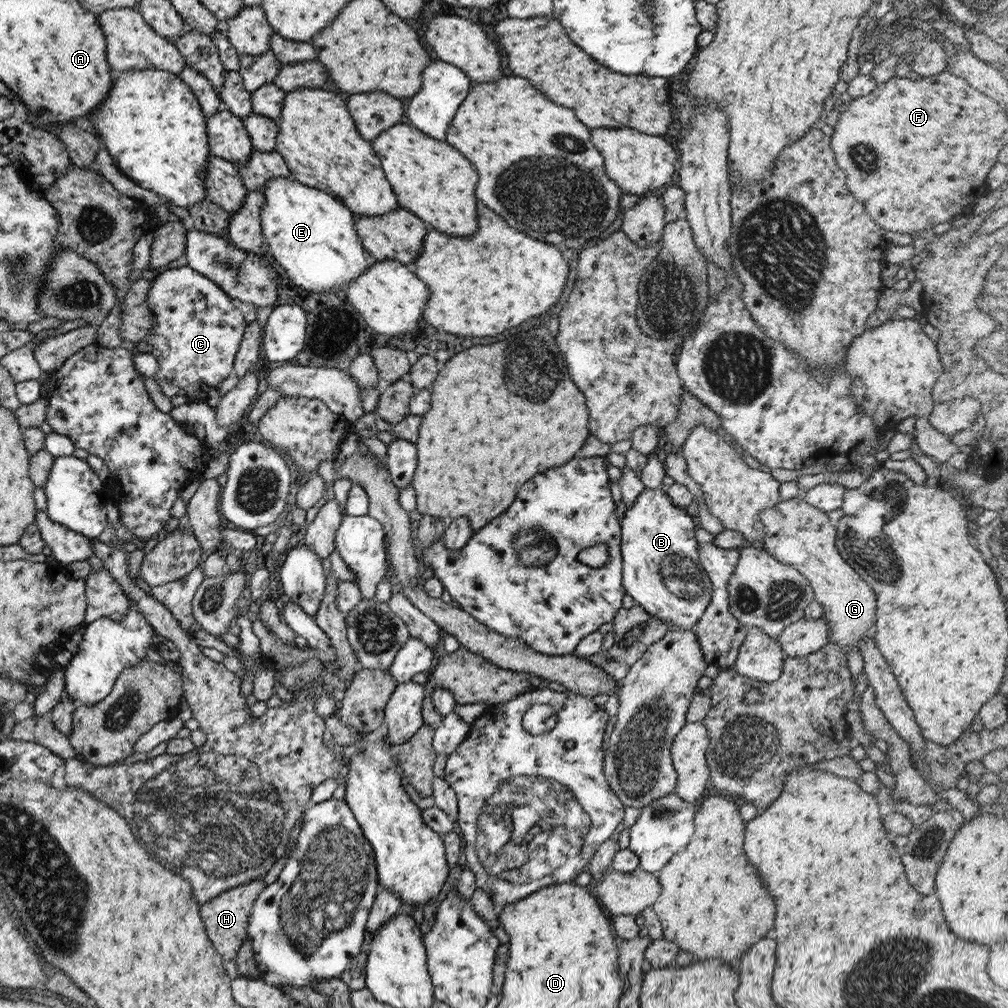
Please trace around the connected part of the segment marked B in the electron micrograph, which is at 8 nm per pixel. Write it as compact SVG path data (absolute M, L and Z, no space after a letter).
M664 487L644 488L628 509L623 509L620 524L621 588L653 616L669 625L671 630L689 630L703 615L711 600L711 586L698 564L698 544L695 540L695 524L687 515L688 509L675 506L666 495Z

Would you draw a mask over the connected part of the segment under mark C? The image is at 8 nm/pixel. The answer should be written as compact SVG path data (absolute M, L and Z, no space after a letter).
M187 265L167 269L150 281L146 304L154 326L141 342L133 343L129 354L151 354L159 368L154 380L167 397L182 396L201 401L207 392L231 372L245 328L243 307L236 304L212 280Z

